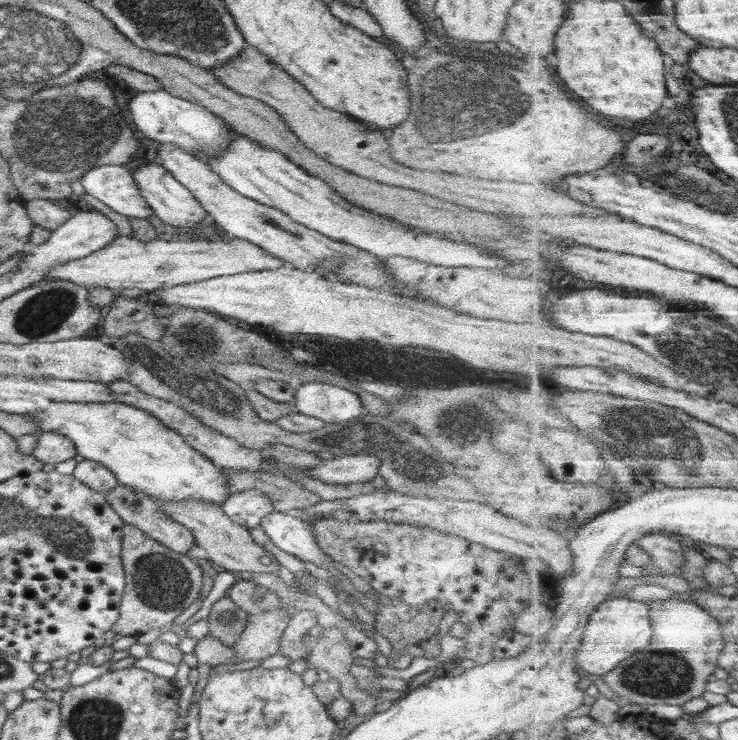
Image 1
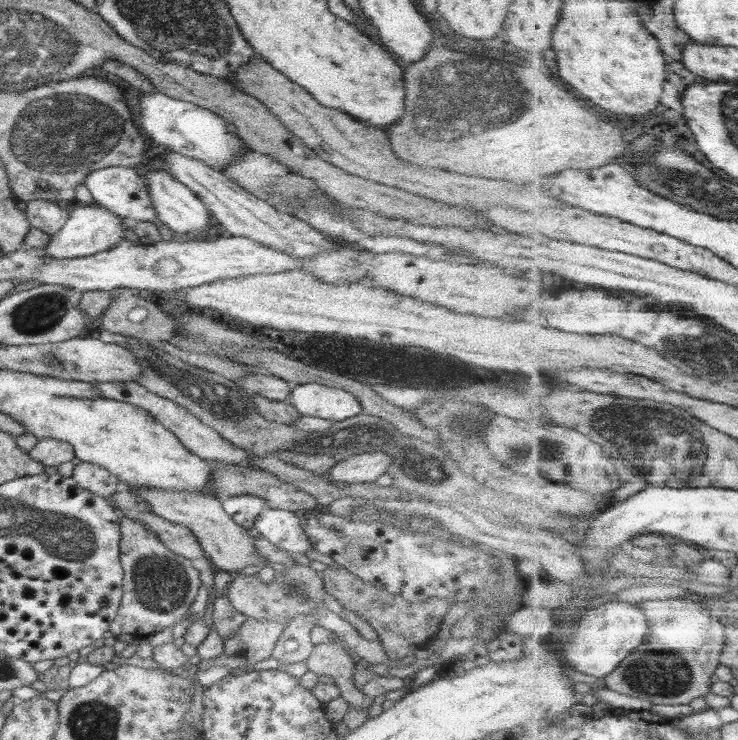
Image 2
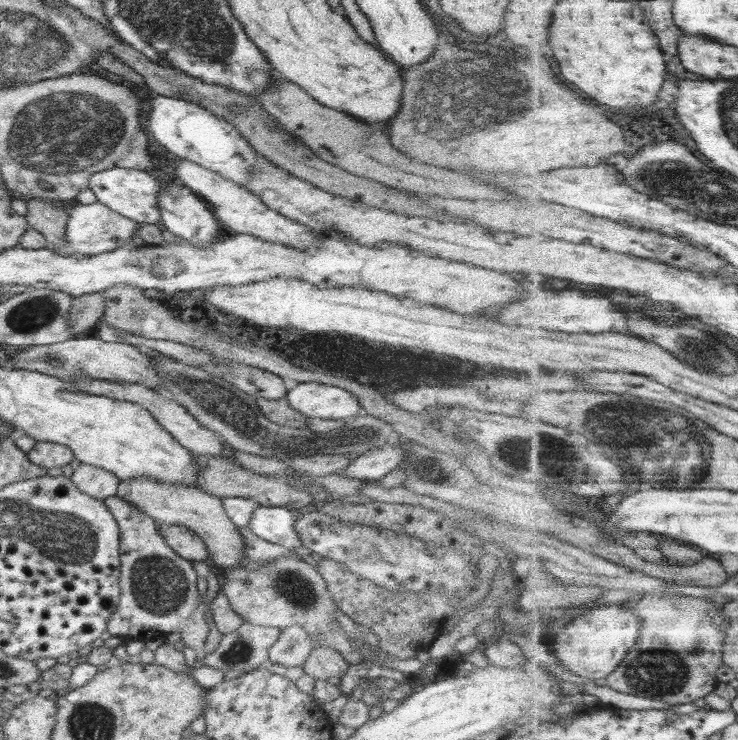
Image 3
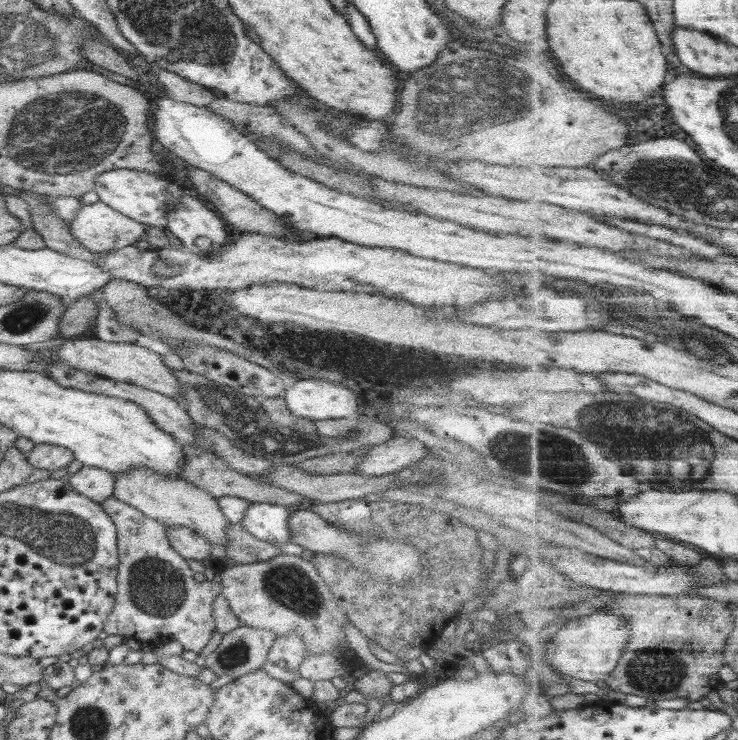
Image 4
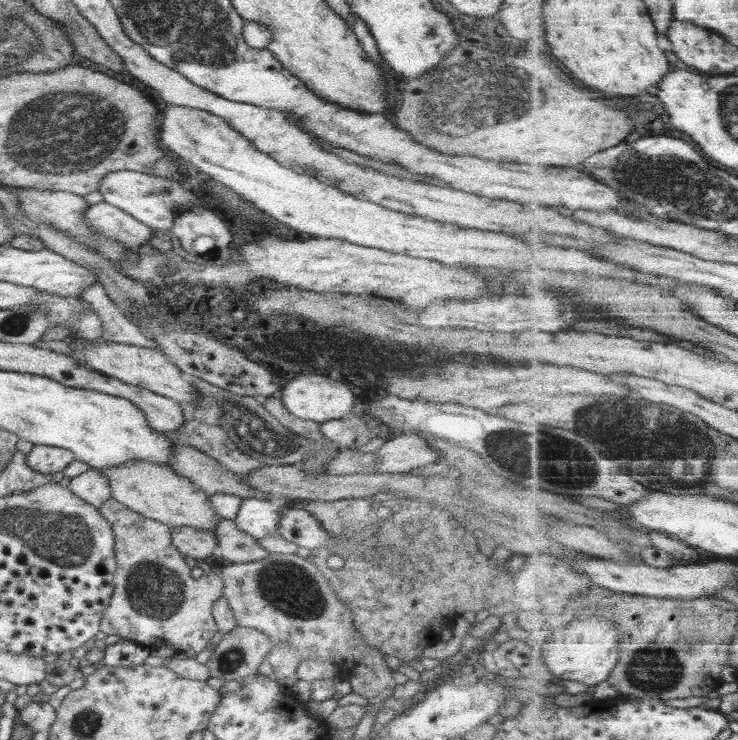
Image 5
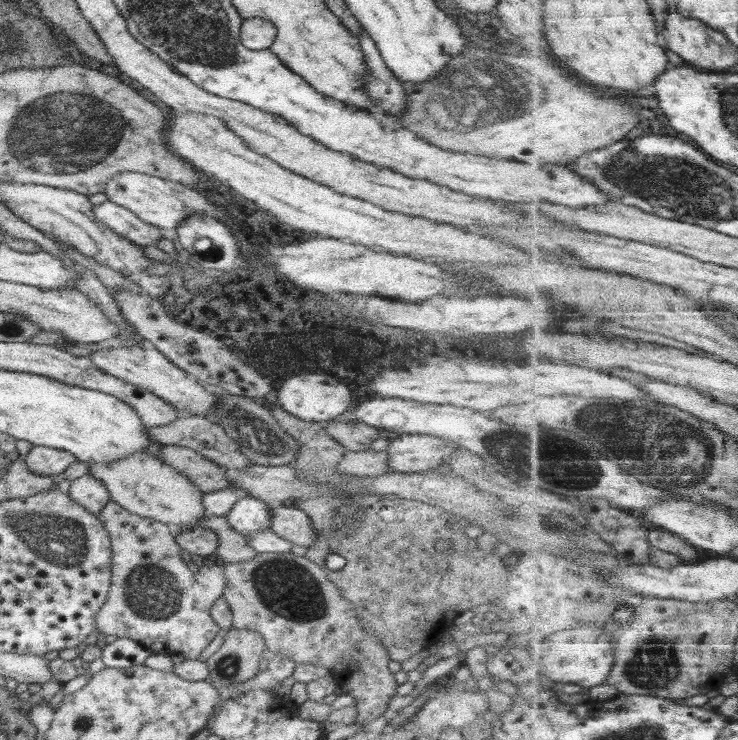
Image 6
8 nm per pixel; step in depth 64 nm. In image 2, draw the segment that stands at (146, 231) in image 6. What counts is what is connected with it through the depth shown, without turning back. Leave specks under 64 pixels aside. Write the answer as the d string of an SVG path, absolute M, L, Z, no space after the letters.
M80 204L69 212L68 220L64 226L51 237L51 241L42 248L45 255L53 259L65 258L82 258L92 256L97 252L110 250L117 244L120 244L124 238L125 227L128 226L127 220L122 220L118 215L115 215L111 210L101 207L100 205Z

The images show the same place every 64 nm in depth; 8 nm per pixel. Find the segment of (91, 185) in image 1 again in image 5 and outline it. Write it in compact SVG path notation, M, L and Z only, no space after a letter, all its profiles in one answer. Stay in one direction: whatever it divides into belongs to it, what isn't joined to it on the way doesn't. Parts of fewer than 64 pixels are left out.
M130 170L109 172L100 181L98 192L103 196L104 202L117 206L154 230L170 231L174 219L183 210L201 206L198 197L192 191L184 189L178 181Z

